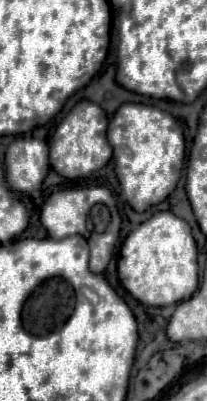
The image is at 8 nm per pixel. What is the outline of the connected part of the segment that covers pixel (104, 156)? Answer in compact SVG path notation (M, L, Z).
M80 101L64 117L64 121L58 125L56 133L50 139L50 165L52 165L52 169L66 179L90 177L94 171L102 169L112 157L112 149L106 139L106 127L108 127L108 117L104 115L102 107L92 101Z

